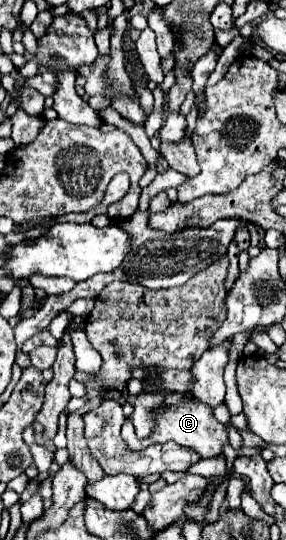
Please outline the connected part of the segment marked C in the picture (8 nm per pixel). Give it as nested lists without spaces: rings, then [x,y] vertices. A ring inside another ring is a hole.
[[[153,390],[153,392],[165,394],[163,404],[149,410],[149,414],[153,418],[153,424],[155,424],[153,434],[149,438],[138,439],[129,419],[126,419],[121,428],[121,436],[131,446],[131,450],[139,451],[153,444],[153,442],[173,440],[173,442],[177,442],[181,446],[193,448],[203,458],[213,458],[213,456],[221,454],[221,446],[227,442],[227,432],[225,432],[225,426],[215,420],[211,406],[203,404],[201,400],[197,400],[195,396],[185,394],[185,392],[171,392],[171,390]]]

